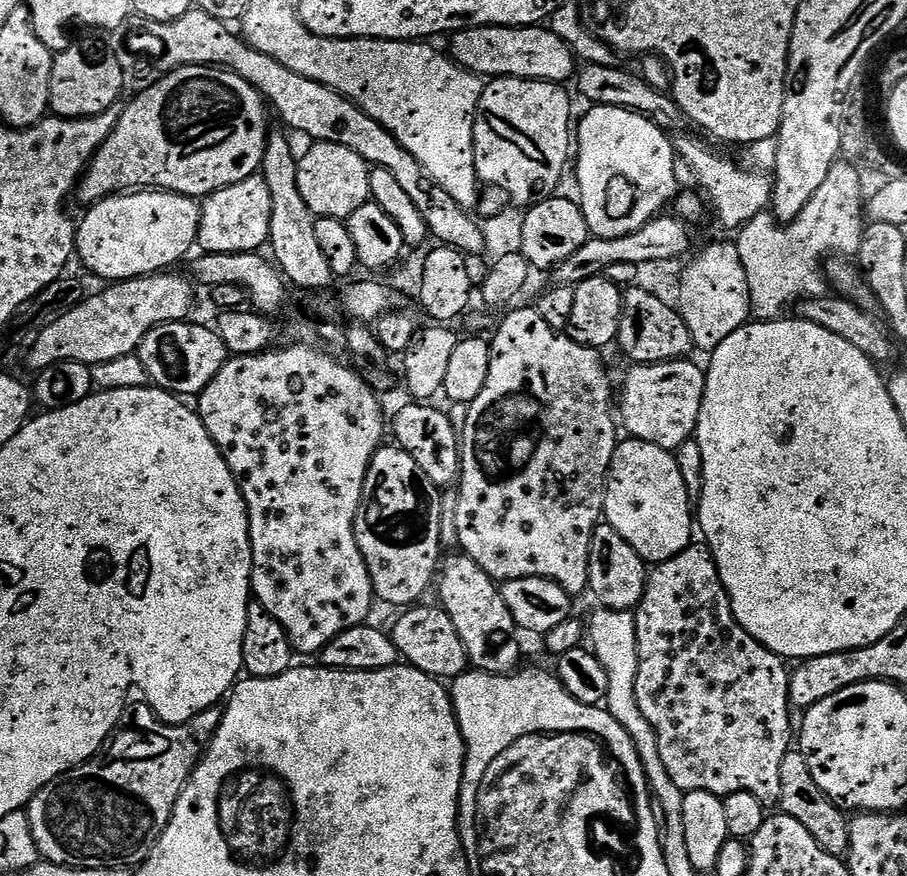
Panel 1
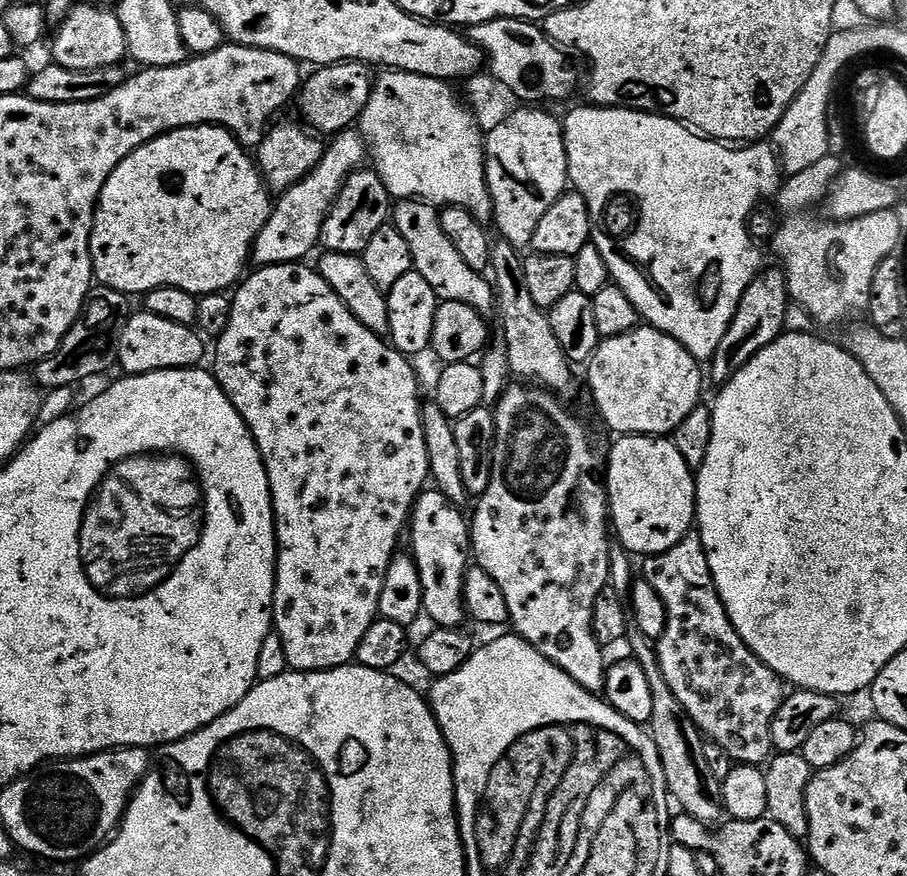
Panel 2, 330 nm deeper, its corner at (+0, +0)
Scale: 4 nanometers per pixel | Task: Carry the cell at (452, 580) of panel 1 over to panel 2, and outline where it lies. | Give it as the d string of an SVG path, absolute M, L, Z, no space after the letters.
M435 490L421 492L412 506L410 555L422 578L423 615L429 616L438 628L460 628L466 620L464 575L470 567L470 524L460 512L457 505Z

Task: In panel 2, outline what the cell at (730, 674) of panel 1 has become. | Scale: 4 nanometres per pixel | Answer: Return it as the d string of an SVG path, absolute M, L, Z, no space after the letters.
M699 531L688 532L674 546L670 546L670 550L647 557L643 564L643 579L658 590L658 598L662 598L662 606L666 606L666 630L655 641L656 657L662 668L662 678L666 678L666 686L670 686L674 698L682 702L686 714L690 714L701 733L711 743L722 746L722 750L726 750L736 764L763 765L774 752L772 719L780 709L786 688L776 671L763 664L746 646L738 630L734 630L726 606L714 586L710 562L706 562L706 550Z

